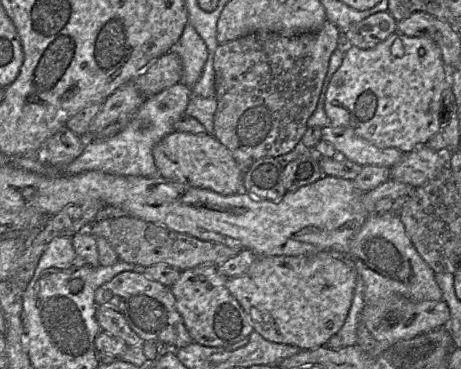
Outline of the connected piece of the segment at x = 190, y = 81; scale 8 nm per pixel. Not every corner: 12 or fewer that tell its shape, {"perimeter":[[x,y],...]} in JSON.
{"perimeter":[[187,23],[173,50],[181,82],[191,89],[202,75],[207,46]]}

